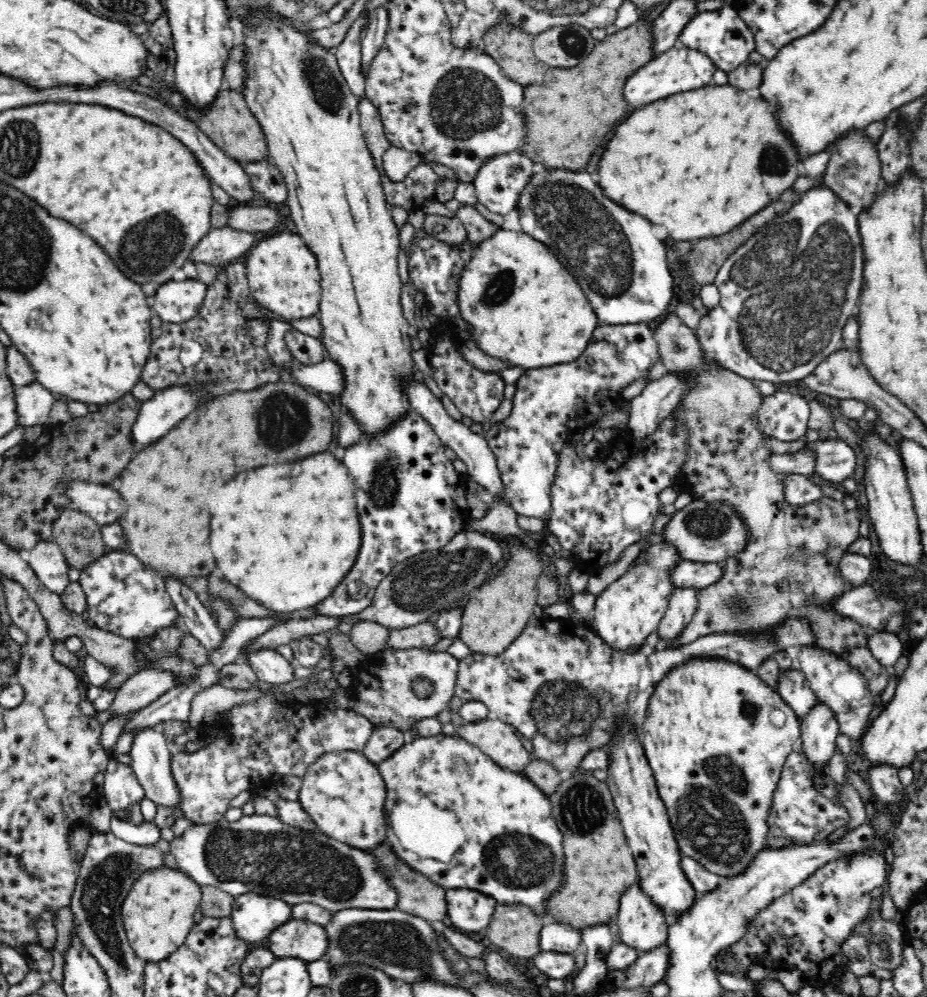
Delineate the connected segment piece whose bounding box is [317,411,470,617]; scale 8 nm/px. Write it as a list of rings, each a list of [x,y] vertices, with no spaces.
[[[409,411],[398,421],[386,426],[376,434],[364,432],[358,442],[348,445],[345,450],[344,466],[350,470],[356,486],[356,502],[360,510],[362,524],[362,548],[356,564],[348,576],[336,586],[336,590],[317,604],[319,614],[327,617],[358,614],[372,604],[373,596],[381,580],[390,574],[400,561],[422,554],[424,551],[436,552],[446,546],[460,531],[467,530],[470,508],[466,503],[466,487],[462,485],[463,475],[454,469],[452,460],[446,457],[445,445],[434,432],[432,425],[420,414]]]

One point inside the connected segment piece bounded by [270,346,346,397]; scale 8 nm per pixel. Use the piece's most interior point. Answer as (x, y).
(327, 376)

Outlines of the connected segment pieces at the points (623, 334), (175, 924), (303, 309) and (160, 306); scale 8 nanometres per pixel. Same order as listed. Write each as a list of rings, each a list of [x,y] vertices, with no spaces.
[[[647,323],[604,325],[596,328],[588,348],[580,358],[571,363],[524,371],[517,382],[512,413],[500,422],[496,435],[487,441],[496,457],[496,467],[504,485],[502,493],[518,515],[542,519],[544,522],[550,517],[550,490],[556,474],[556,462],[566,440],[590,425],[608,423],[616,415],[616,408],[620,408],[623,403],[621,392],[625,386],[644,376],[659,361],[658,345],[652,332],[653,329]]]
[[[166,866],[146,872],[134,882],[121,913],[130,947],[140,961],[160,962],[185,944],[195,926],[194,914],[201,904],[201,895],[201,885],[193,882],[183,871]]]
[[[281,231],[263,238],[242,259],[251,294],[268,310],[289,321],[318,315],[321,301],[321,272],[316,255],[305,240],[292,231]]]
[[[196,279],[165,282],[157,287],[153,309],[166,323],[180,324],[194,318],[204,299],[208,287]]]

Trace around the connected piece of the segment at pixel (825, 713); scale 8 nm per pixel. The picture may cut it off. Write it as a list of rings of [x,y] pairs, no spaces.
[[[816,698],[816,704],[801,718],[799,746],[815,766],[828,766],[828,758],[834,754],[836,736],[840,734],[834,711]]]

